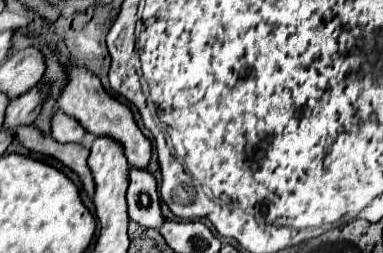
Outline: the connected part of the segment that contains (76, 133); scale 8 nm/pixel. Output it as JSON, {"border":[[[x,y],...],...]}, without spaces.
{"border":[[[58,110],[52,120],[52,136],[58,142],[82,142],[86,136],[86,130],[82,128],[82,124],[78,124],[78,120]]]}

